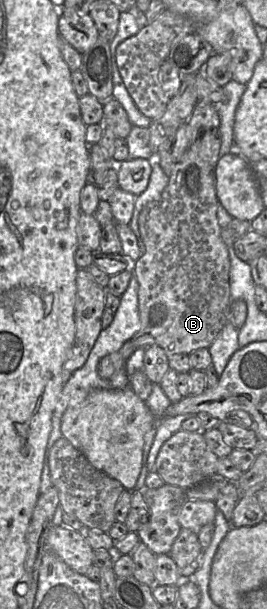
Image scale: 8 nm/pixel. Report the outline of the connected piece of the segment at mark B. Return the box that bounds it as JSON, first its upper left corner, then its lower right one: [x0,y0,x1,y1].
[97,150,233,379]

